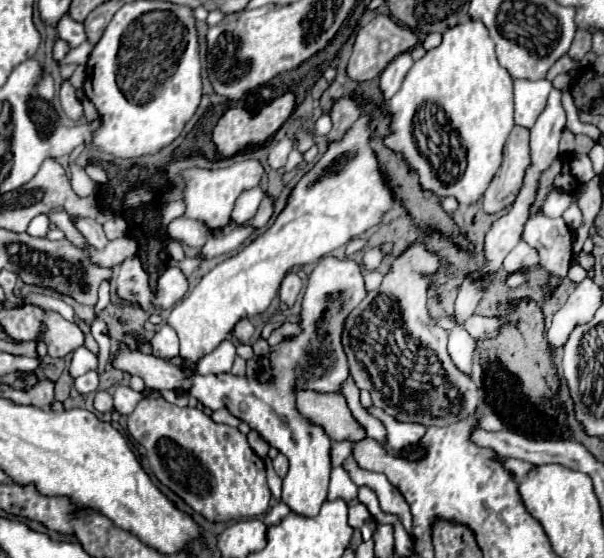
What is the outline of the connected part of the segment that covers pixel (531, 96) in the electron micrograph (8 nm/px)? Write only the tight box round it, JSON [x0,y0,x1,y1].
[514,80,550,126]

